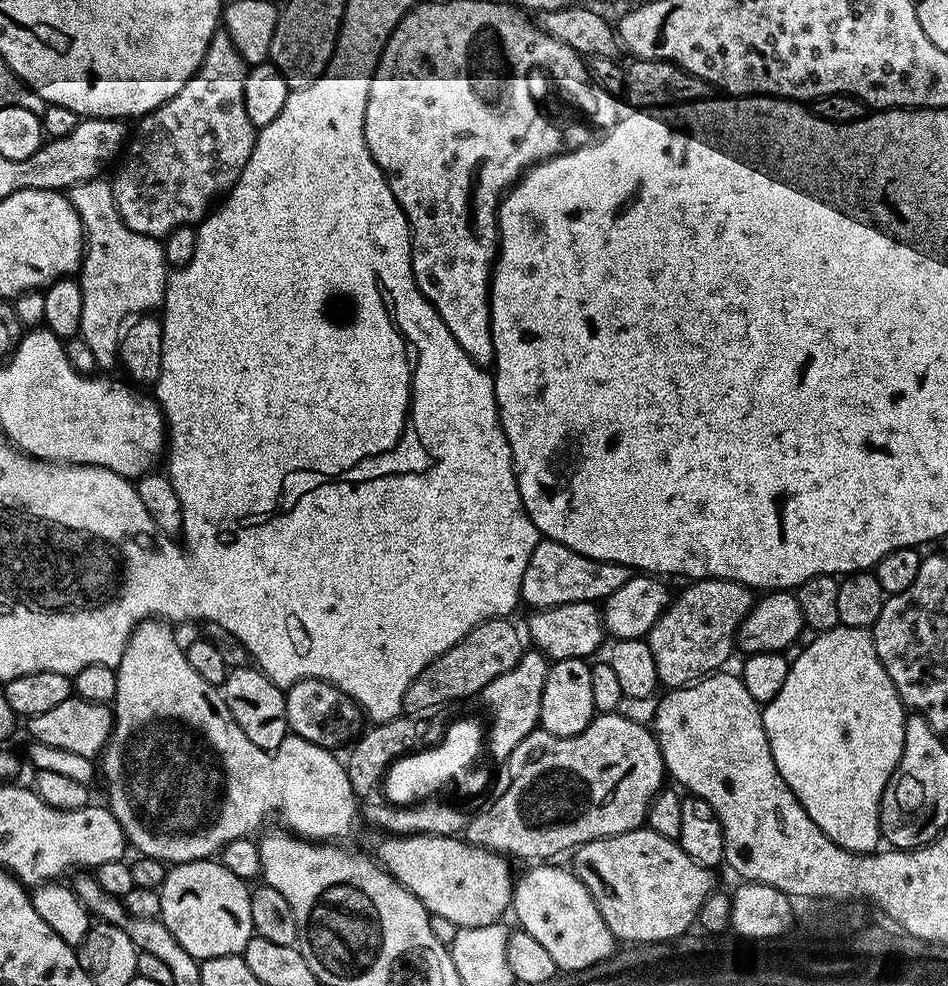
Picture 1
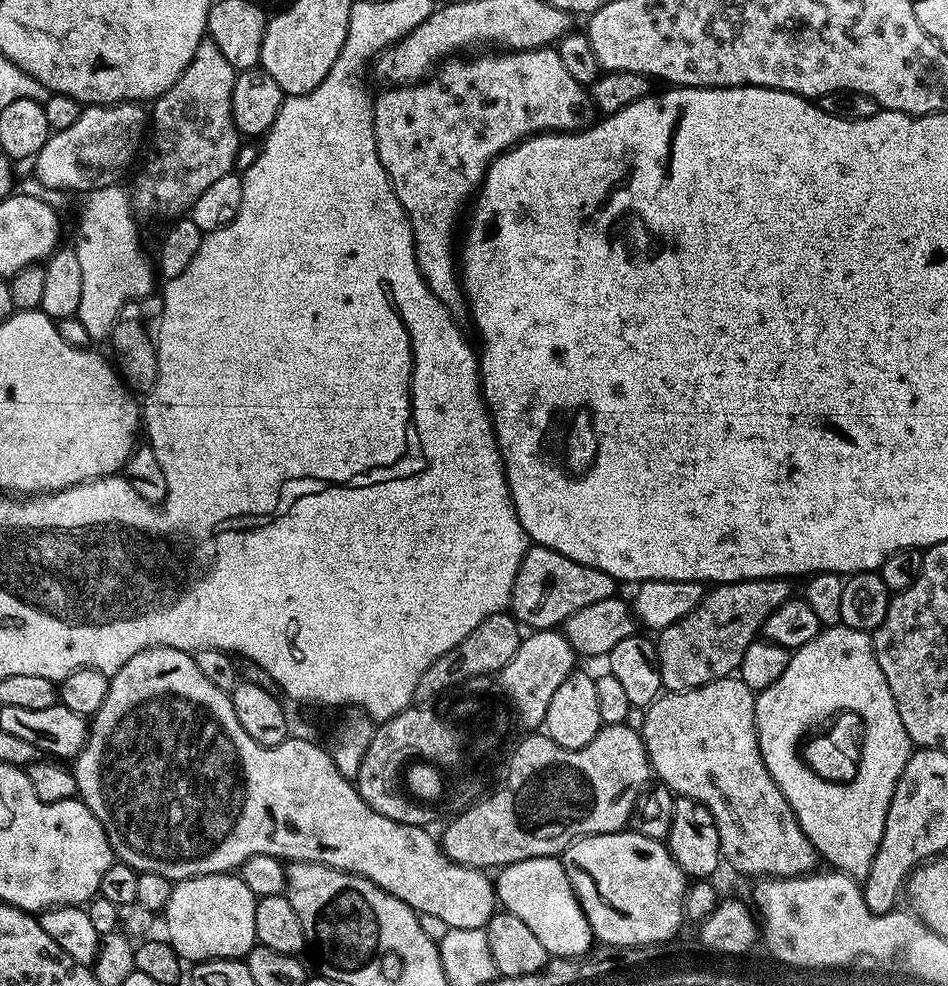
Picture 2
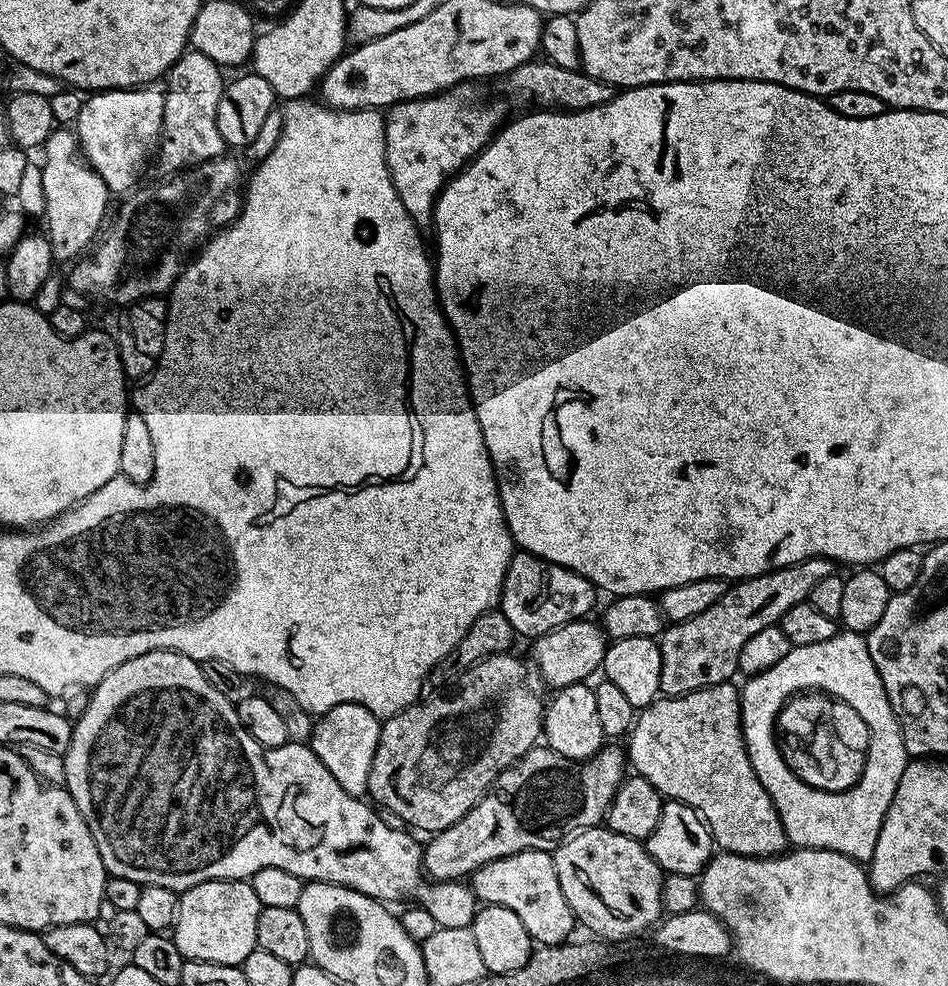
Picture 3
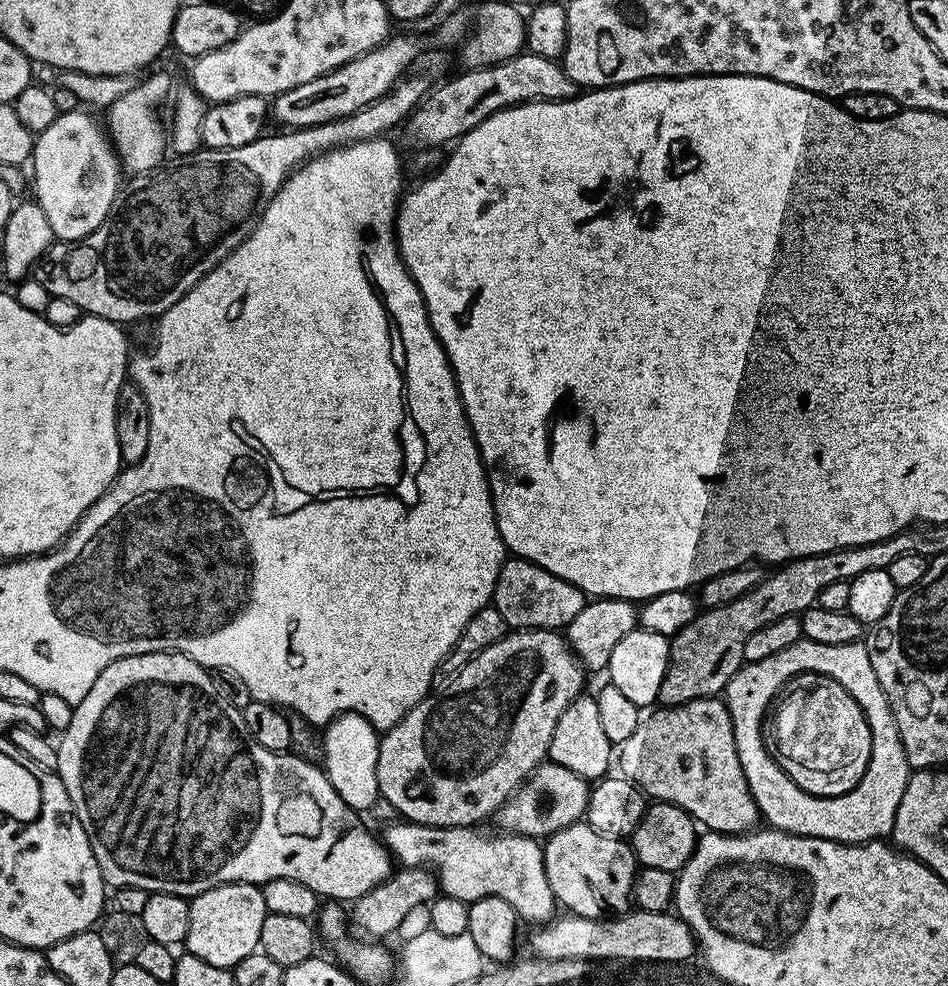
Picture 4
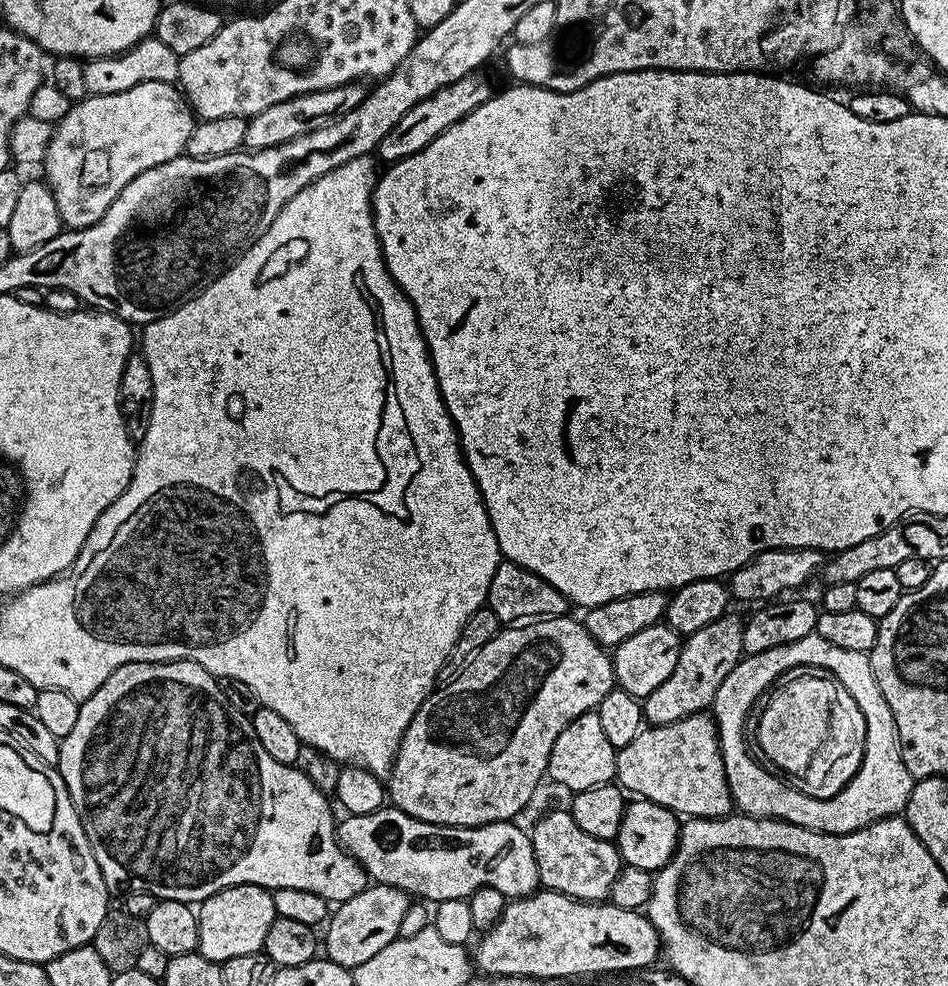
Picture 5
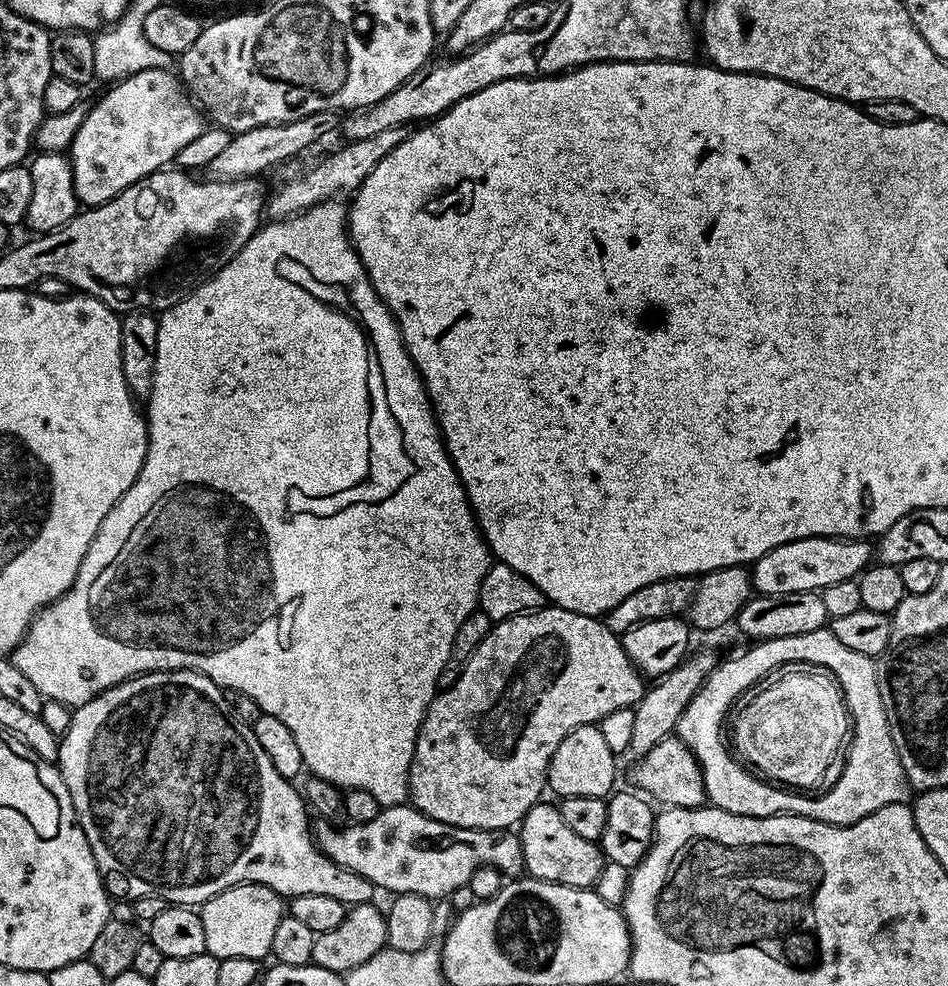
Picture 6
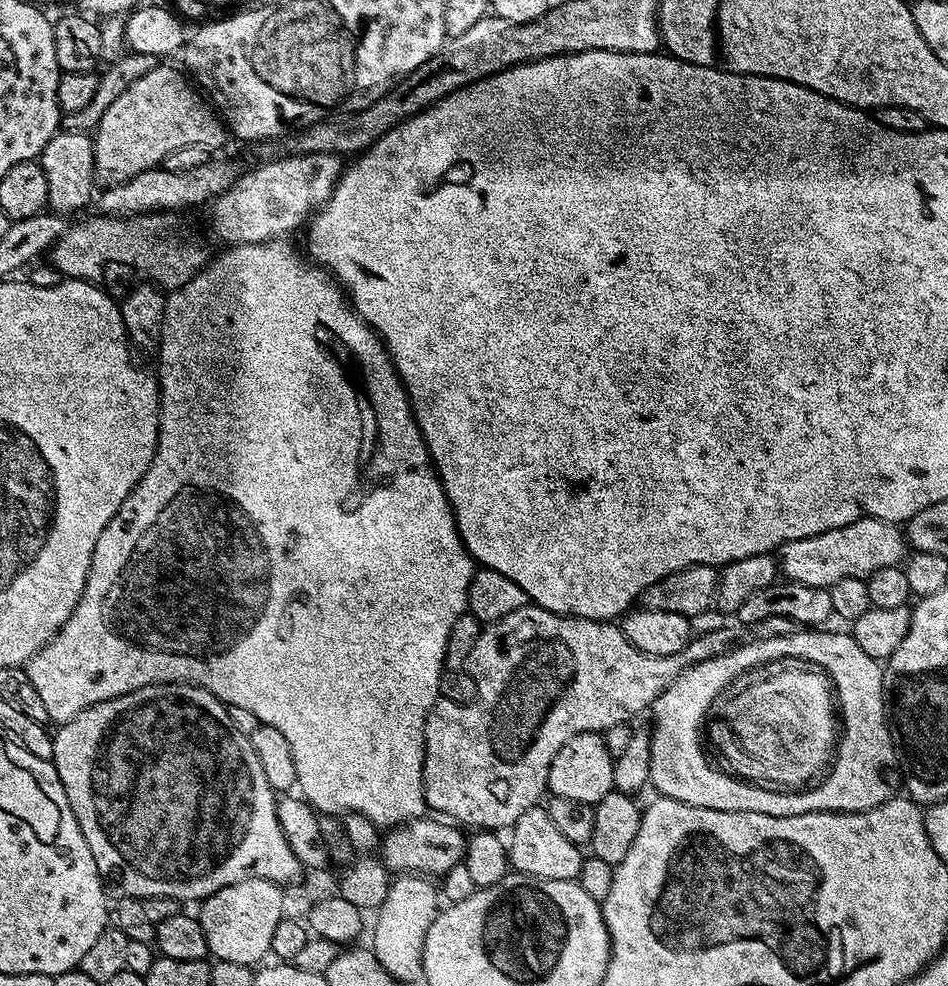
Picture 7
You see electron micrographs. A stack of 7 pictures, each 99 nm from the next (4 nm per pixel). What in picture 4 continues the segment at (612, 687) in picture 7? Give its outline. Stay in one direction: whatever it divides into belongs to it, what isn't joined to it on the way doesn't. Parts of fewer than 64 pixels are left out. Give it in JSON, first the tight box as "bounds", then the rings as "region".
{"bounds":[377,628,586,828],"region":[[[525,628],[509,631],[498,642],[486,646],[486,650],[479,652],[462,669],[463,676],[464,692],[458,693],[457,696],[429,695],[421,704],[414,706],[414,710],[407,712],[390,731],[379,737],[377,776],[381,799],[393,804],[404,815],[401,817],[405,821],[434,826],[435,828],[466,828],[479,825],[481,823],[479,820],[486,819],[488,815],[489,819],[493,814],[499,812],[500,807],[516,793],[517,788],[524,783],[526,777],[539,764],[545,763],[550,738],[554,738],[554,726],[558,726],[558,718],[562,718],[562,710],[566,710],[566,706],[570,706],[570,702],[574,702],[574,698],[585,691],[586,669],[576,659],[576,653],[572,651],[567,639],[559,631],[550,628]]]}

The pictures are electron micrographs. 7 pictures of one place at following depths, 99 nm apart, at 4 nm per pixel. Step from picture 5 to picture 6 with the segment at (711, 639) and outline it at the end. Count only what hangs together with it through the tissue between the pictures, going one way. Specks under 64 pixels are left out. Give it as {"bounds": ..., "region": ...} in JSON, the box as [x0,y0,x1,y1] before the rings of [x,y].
{"bounds":[627,651,718,758],"region":[[[693,651],[678,667],[670,670],[665,676],[659,677],[656,684],[647,689],[644,697],[634,706],[634,734],[630,737],[632,745],[628,747],[627,755],[632,758],[645,756],[658,742],[669,739],[675,733],[676,722],[681,717],[682,710],[692,701],[694,694],[706,682],[706,678],[716,669],[718,656],[712,652]]]}

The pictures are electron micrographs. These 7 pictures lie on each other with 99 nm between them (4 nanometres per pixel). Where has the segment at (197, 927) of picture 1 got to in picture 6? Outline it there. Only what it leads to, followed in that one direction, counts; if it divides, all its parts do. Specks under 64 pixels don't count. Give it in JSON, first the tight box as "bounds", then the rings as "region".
{"bounds":[199,886,282,961],"region":[[[237,886],[222,890],[199,905],[208,952],[219,961],[226,958],[254,958],[263,961],[272,950],[272,936],[278,931],[282,915],[281,897],[259,886]]]}

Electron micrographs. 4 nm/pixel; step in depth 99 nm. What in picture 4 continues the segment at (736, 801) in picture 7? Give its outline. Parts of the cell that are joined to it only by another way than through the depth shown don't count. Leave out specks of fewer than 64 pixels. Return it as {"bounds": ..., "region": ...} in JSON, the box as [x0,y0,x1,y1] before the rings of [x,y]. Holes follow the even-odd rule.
{"bounds":[722,638,910,844],"region":[[[802,638],[778,654],[762,658],[762,662],[741,664],[724,688],[722,699],[728,706],[730,722],[734,726],[738,762],[750,786],[750,794],[761,817],[777,832],[833,840],[839,844],[869,844],[871,840],[891,837],[898,802],[902,802],[910,769],[892,707],[880,689],[874,666],[870,666],[870,654],[863,643],[826,646],[823,642],[810,642]],[[803,672],[817,672],[817,677],[841,684],[860,703],[872,731],[872,753],[866,774],[862,774],[860,781],[841,796],[815,796],[802,790],[784,773],[769,745],[768,748],[764,745],[763,724],[768,707],[770,712],[774,701],[785,691],[784,683]]]}

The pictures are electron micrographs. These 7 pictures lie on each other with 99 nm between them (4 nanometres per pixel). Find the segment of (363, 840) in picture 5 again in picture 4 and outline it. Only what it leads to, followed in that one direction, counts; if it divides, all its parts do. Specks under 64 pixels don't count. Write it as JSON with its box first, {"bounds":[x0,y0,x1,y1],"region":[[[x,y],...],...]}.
{"bounds":[382,822,558,926],"region":[[[399,822],[392,824],[382,833],[385,848],[394,857],[397,865],[405,868],[431,868],[436,873],[438,888],[441,893],[455,900],[463,900],[465,904],[473,904],[487,896],[503,898],[514,906],[517,917],[521,921],[529,920],[532,926],[540,926],[553,919],[558,905],[550,890],[550,882],[546,882],[546,866],[544,865],[544,849],[539,839],[531,836],[514,836],[499,834],[491,840],[483,836],[476,826],[466,828],[435,828],[425,824]]]}

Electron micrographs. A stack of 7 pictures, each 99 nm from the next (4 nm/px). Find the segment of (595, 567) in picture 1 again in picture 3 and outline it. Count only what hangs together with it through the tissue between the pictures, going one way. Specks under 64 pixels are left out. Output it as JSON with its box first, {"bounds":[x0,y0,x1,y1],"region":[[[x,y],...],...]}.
{"bounds":[498,550,598,638],"region":[[[520,550],[513,555],[506,570],[498,610],[506,622],[510,622],[517,637],[535,638],[550,630],[558,630],[558,626],[585,619],[596,604],[596,596],[598,590],[589,580],[582,578],[582,574]]]}

